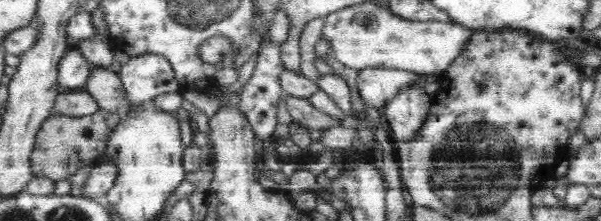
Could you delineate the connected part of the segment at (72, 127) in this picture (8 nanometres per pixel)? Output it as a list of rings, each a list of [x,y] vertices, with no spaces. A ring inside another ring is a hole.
[[[99,110],[87,117],[71,117],[52,111],[35,135],[31,152],[31,170],[35,177],[45,177],[53,182],[73,177],[83,167],[95,167],[103,157],[112,139],[112,133],[122,122],[122,117]]]

